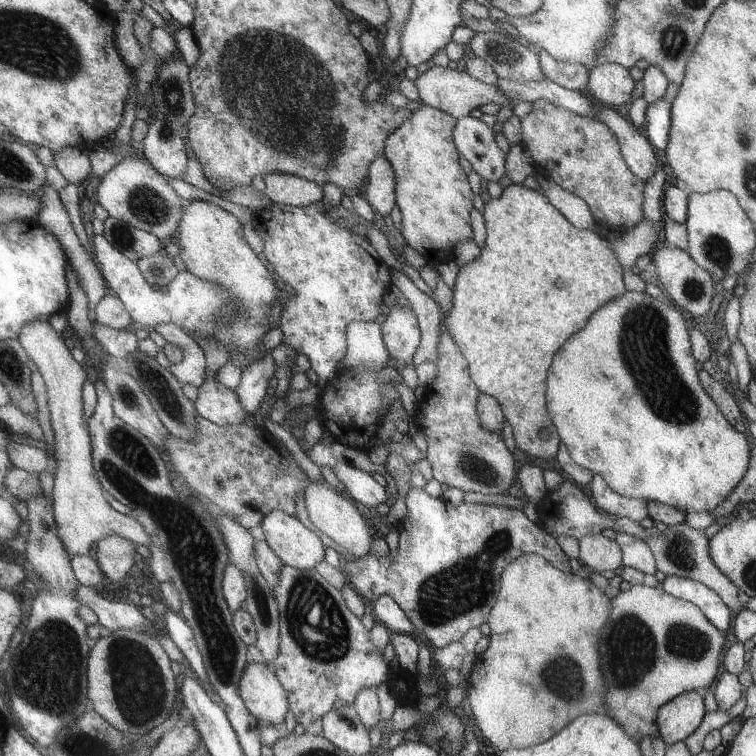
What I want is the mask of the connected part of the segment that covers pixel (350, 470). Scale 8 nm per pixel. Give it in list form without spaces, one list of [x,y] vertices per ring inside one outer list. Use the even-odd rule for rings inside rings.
[[[338,462],[333,468],[338,480],[344,484],[347,496],[364,507],[374,510],[380,504],[387,503],[388,494],[370,473],[357,469],[349,463]]]

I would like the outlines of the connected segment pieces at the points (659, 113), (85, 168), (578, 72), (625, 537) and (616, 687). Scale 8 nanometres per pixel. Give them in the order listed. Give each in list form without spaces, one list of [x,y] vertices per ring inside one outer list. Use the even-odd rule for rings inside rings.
[[[664,98],[650,104],[646,110],[646,134],[656,150],[666,150],[670,138],[672,103]]]
[[[66,148],[66,150],[55,152],[54,155],[57,167],[70,184],[82,185],[91,173],[92,166],[88,159],[88,151],[80,148]]]
[[[540,50],[539,61],[546,80],[552,81],[566,90],[572,90],[572,92],[583,92],[587,87],[585,70],[581,64],[560,62],[550,56],[546,50]]]
[[[617,533],[614,540],[625,552],[626,567],[635,568],[644,574],[654,575],[657,570],[657,560],[654,558],[649,543],[626,533]]]
[[[632,585],[627,592],[619,592],[610,599],[613,609],[598,638],[602,678],[606,682],[605,704],[612,717],[630,738],[640,741],[644,736],[660,737],[658,710],[674,697],[685,692],[708,688],[720,668],[720,652],[724,648],[724,632],[718,632],[701,607],[693,602],[674,598],[662,588]]]

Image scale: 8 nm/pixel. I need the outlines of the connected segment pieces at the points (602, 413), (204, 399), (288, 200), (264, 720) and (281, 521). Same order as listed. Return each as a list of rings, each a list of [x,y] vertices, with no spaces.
[[[627,290],[616,300],[608,302],[606,306],[598,309],[589,318],[585,328],[574,334],[574,338],[570,338],[570,342],[566,342],[566,346],[562,346],[562,354],[558,354],[558,358],[553,358],[552,368],[549,369],[548,376],[550,418],[553,419],[557,430],[560,432],[561,442],[567,446],[572,460],[578,466],[593,472],[594,475],[599,474],[605,478],[605,481],[610,485],[610,490],[616,494],[621,494],[626,498],[646,500],[647,503],[660,502],[660,504],[687,513],[710,512],[721,505],[745,477],[746,471],[749,469],[748,456],[750,454],[748,452],[750,452],[750,446],[748,446],[748,440],[746,440],[744,433],[740,434],[738,430],[734,430],[734,426],[728,424],[728,420],[720,414],[718,406],[714,404],[714,400],[708,396],[700,384],[696,370],[698,368],[696,368],[696,360],[694,360],[692,348],[690,348],[688,326],[686,326],[686,318],[682,316],[682,312],[668,306],[666,298],[658,300],[646,292],[639,293]]]
[[[208,380],[202,386],[198,386],[195,391],[197,392],[194,398],[197,414],[206,420],[210,420],[210,422],[214,422],[214,424],[218,424],[218,426],[244,424],[244,419],[251,416],[250,412],[246,412],[246,408],[242,408],[242,402],[238,400],[236,392],[218,381]]]
[[[270,172],[263,175],[266,196],[274,203],[305,207],[323,201],[322,188],[317,183],[294,174]]]
[[[249,661],[240,678],[238,690],[246,708],[262,725],[283,729],[281,724],[290,710],[289,694],[271,666]]]
[[[270,512],[261,522],[264,540],[286,566],[310,570],[324,560],[322,540],[295,515]]]

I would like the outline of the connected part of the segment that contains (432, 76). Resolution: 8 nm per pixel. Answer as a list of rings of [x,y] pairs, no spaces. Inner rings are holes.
[[[431,64],[426,72],[420,73],[420,76],[414,80],[414,86],[420,92],[420,98],[424,103],[446,114],[451,114],[454,118],[469,115],[474,108],[479,108],[486,102],[496,102],[501,106],[504,104],[516,104],[502,90],[498,90],[498,86],[484,84],[484,82],[472,78],[462,67],[451,70],[449,67],[442,68]]]

